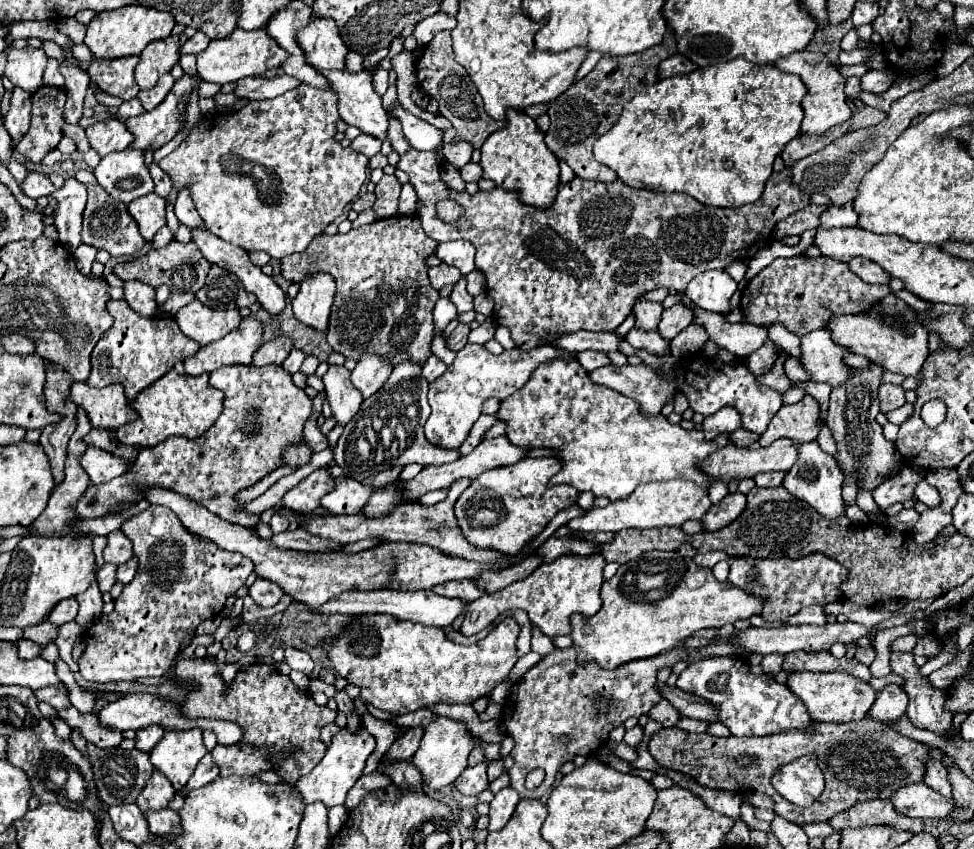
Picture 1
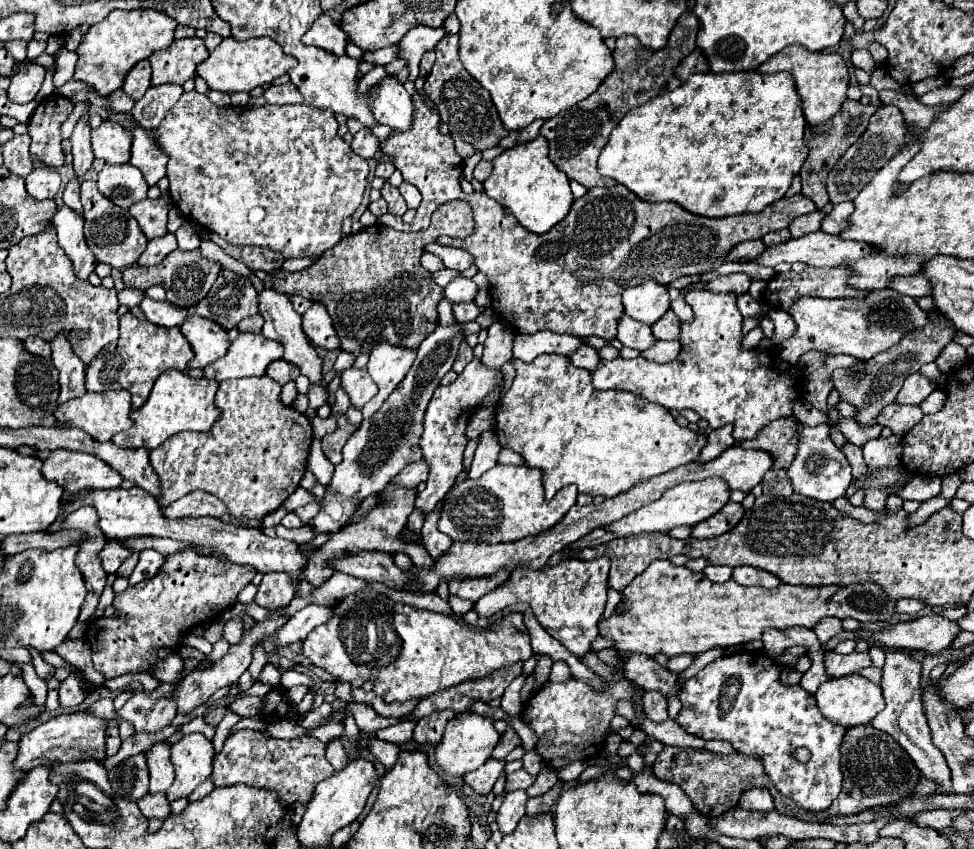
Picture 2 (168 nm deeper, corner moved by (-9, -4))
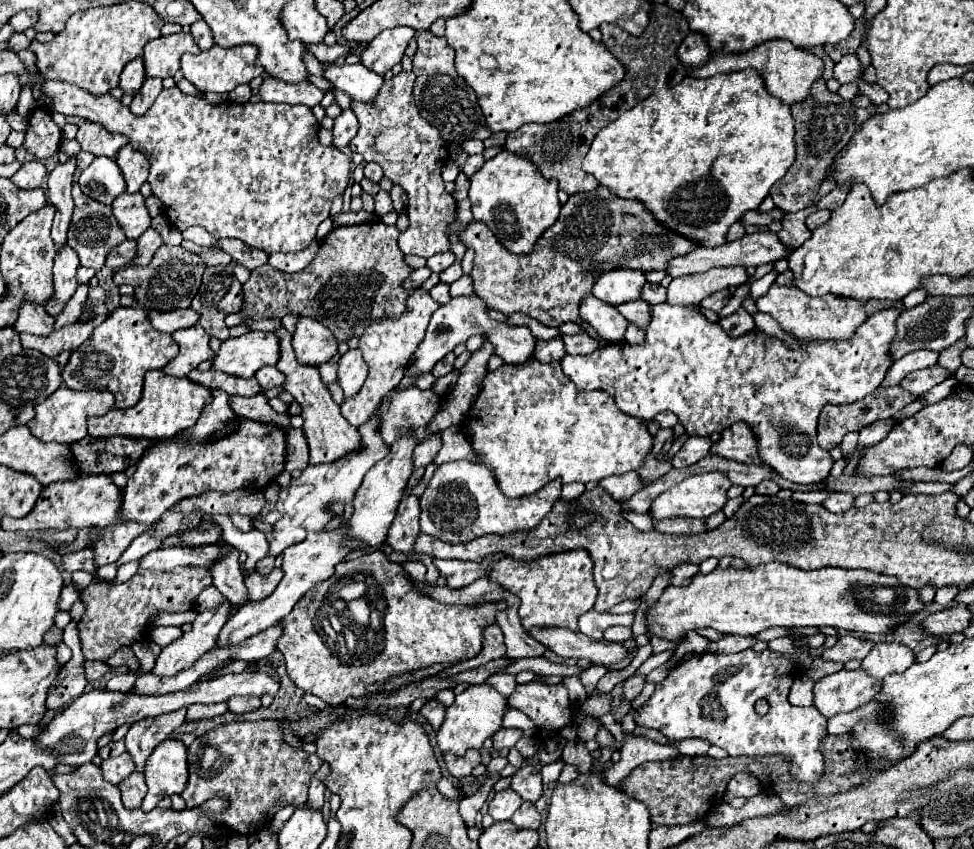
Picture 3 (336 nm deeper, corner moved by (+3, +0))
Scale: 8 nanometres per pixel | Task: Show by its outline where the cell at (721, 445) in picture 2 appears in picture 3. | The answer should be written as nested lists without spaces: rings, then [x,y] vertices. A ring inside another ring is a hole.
[[[688,437],[680,447],[680,451],[672,457],[672,467],[682,469],[698,463],[708,455],[710,447],[712,447],[712,441],[708,437]]]

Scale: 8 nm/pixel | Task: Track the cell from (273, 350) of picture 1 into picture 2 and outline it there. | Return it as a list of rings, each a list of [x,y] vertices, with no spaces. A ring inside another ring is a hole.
[[[272,361],[272,365],[268,365],[266,375],[272,377],[274,381],[278,381],[280,385],[296,379],[300,375],[300,369],[296,369],[296,365],[292,365],[290,361]]]

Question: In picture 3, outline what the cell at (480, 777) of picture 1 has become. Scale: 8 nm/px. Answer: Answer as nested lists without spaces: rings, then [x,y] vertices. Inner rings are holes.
[[[468,749],[468,753],[464,753],[464,757],[456,757],[454,753],[444,753],[444,761],[448,771],[460,779],[470,775],[470,771],[480,763],[480,753],[476,749]]]

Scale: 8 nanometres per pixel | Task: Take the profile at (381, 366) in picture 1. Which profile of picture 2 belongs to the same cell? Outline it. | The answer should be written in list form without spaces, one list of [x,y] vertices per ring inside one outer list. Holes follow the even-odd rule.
[[[388,343],[376,345],[376,349],[370,353],[370,361],[368,361],[366,371],[372,377],[372,381],[378,385],[378,393],[362,409],[362,415],[366,419],[378,411],[382,401],[404,379],[404,375],[412,367],[414,359],[416,359],[416,351],[412,351],[412,349],[392,347]]]

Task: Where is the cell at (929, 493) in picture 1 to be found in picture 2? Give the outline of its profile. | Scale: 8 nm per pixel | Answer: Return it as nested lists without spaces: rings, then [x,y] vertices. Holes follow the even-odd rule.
[[[914,475],[904,489],[900,491],[902,499],[914,499],[914,501],[928,501],[940,493],[940,477],[932,475]]]

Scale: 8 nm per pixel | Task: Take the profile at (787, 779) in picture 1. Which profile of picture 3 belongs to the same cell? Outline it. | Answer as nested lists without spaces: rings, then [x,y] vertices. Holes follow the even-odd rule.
[[[754,649],[740,651],[738,655],[712,655],[702,653],[680,661],[668,677],[656,685],[652,697],[634,711],[634,723],[640,727],[658,729],[670,743],[688,739],[688,737],[702,737],[708,739],[712,745],[726,749],[732,757],[758,757],[758,755],[786,755],[792,763],[792,775],[798,781],[808,785],[818,783],[824,771],[824,757],[820,753],[822,741],[826,739],[826,719],[814,707],[794,707],[788,703],[788,691],[794,683],[792,661],[790,657],[764,649],[756,653]],[[758,699],[766,699],[770,709],[766,715],[758,715],[754,705]]]

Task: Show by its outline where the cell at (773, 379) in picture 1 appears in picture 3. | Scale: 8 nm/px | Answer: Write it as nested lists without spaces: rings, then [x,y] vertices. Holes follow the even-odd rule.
[[[772,283],[772,287],[768,289],[766,295],[756,299],[758,311],[772,315],[788,335],[792,335],[796,339],[808,339],[808,341],[812,341],[812,339],[822,339],[822,341],[848,339],[854,335],[860,321],[870,317],[870,313],[874,313],[878,309],[886,309],[890,305],[904,307],[902,303],[892,303],[892,301],[866,301],[866,303],[862,303],[862,301],[852,301],[852,299],[834,297],[834,295],[810,297],[796,287],[786,287],[786,285],[776,285],[776,283]]]

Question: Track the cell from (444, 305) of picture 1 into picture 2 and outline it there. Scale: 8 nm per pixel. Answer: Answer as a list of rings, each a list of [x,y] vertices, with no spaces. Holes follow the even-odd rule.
[[[460,277],[460,279],[454,279],[444,289],[444,295],[446,295],[446,299],[452,305],[458,305],[458,303],[474,303],[476,301],[476,295],[478,295],[478,287],[474,285],[474,281]]]

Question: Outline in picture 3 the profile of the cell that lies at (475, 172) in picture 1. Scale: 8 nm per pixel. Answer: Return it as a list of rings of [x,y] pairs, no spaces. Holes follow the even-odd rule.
[[[470,155],[468,161],[464,163],[462,171],[466,173],[466,177],[472,177],[472,175],[482,167],[482,165],[484,165],[484,157],[482,157],[482,155]]]

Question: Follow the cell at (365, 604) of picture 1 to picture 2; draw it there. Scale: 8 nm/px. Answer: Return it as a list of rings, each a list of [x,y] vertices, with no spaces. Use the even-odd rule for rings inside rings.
[[[308,605],[296,615],[288,619],[288,623],[278,633],[278,645],[288,645],[294,641],[304,639],[316,625],[322,625],[336,613],[336,607],[320,607],[320,605]]]

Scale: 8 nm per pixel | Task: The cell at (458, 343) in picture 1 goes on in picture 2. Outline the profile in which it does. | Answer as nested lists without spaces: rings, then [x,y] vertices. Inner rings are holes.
[[[464,341],[464,343],[460,343],[460,353],[458,353],[458,357],[456,357],[456,361],[454,361],[454,371],[456,373],[462,373],[462,369],[470,363],[474,359],[474,353],[472,353],[472,347]]]

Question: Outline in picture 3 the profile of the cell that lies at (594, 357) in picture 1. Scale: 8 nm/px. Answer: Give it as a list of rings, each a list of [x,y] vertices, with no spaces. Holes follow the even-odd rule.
[[[560,337],[550,339],[550,341],[542,341],[536,339],[536,349],[534,349],[534,357],[542,363],[550,363],[550,361],[560,361],[564,357],[564,343]]]

